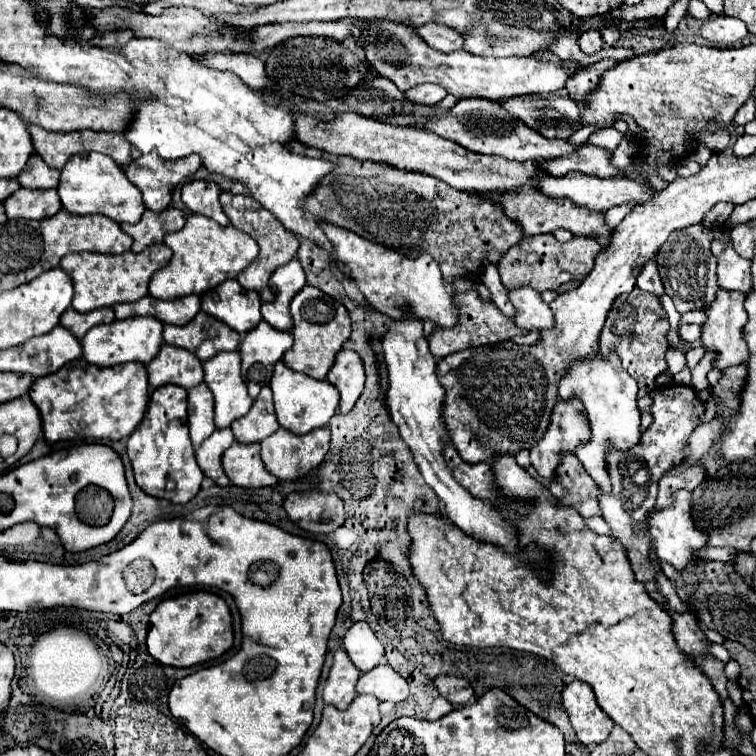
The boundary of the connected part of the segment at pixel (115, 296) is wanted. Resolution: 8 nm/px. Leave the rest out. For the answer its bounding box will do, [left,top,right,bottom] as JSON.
[60,244,172,312]

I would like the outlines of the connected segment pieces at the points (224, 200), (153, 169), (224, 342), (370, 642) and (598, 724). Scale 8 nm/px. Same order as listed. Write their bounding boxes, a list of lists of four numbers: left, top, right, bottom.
[[220,192,300,302],[126,154,202,212],[164,312,240,362],[344,622,384,672],[562,680,614,744]]

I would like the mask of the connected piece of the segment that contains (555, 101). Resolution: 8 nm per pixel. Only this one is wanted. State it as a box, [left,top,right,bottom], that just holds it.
[498,96,584,138]

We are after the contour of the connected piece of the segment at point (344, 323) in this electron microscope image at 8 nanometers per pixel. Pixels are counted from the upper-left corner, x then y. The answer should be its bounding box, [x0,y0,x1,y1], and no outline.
[284,286,350,380]

